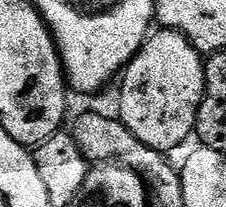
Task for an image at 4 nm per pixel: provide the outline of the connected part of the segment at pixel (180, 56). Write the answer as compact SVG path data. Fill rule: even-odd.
M158 30L145 42L142 49L130 60L121 73L122 97L118 100L118 112L122 124L136 134L144 146L152 146L152 150L170 154L173 148L178 148L189 136L193 137L198 123L198 107L206 89L206 65L203 53L198 52L188 42L181 32Z

